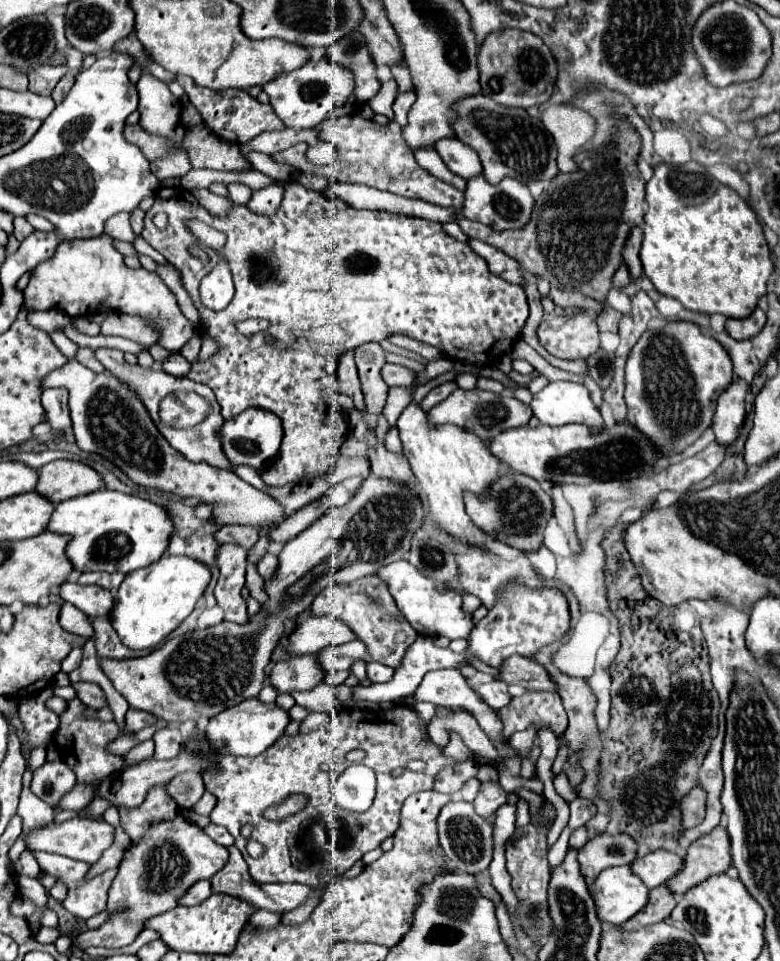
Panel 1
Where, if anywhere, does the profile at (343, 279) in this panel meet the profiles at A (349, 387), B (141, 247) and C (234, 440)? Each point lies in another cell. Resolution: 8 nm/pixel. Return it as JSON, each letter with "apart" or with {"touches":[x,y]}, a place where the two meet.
{"A":{"touches":[337,362]},"B":{"touches":[157,250]},"C":{"touches":[272,413]}}

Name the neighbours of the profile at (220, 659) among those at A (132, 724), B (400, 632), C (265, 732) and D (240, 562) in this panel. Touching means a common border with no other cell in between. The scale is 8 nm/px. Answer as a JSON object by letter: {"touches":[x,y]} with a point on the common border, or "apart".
{"A":{"touches":[144,711]},"B":{"touches":[351,581]},"C":{"touches":[231,707]},"D":{"touches":[238,622]}}

